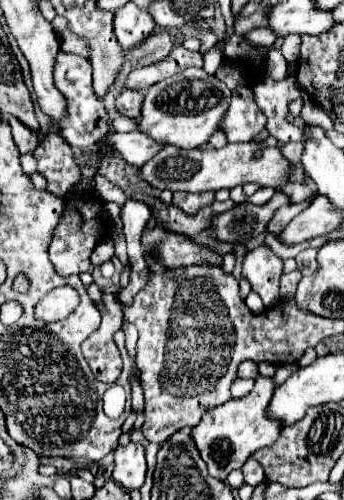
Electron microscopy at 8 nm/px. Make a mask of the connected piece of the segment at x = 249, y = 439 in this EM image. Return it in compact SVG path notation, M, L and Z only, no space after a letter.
M259 376L253 390L247 396L233 398L223 406L217 406L215 410L207 410L199 426L191 430L191 438L213 478L225 480L229 472L241 468L253 452L257 452L259 448L271 446L279 438L281 426L269 420L265 414L269 400L273 396L273 390L275 390L275 384L271 382L271 378Z

